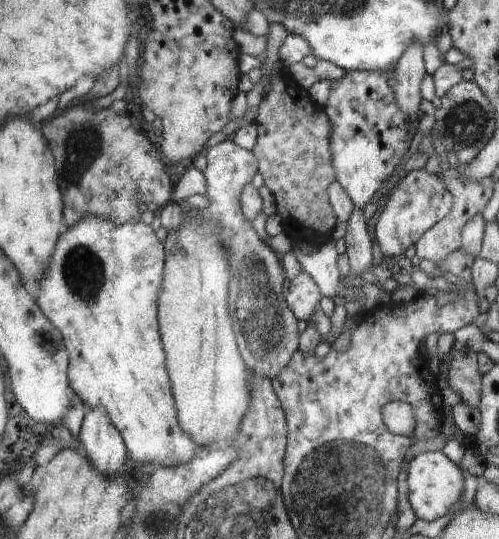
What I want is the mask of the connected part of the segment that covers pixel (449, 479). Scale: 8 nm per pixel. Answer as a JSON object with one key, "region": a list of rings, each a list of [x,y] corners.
{"region":[[[424,452],[418,454],[411,462],[408,470],[408,499],[416,517],[426,522],[432,522],[448,514],[456,502],[460,502],[464,492],[464,476],[462,470],[439,452]]]}

